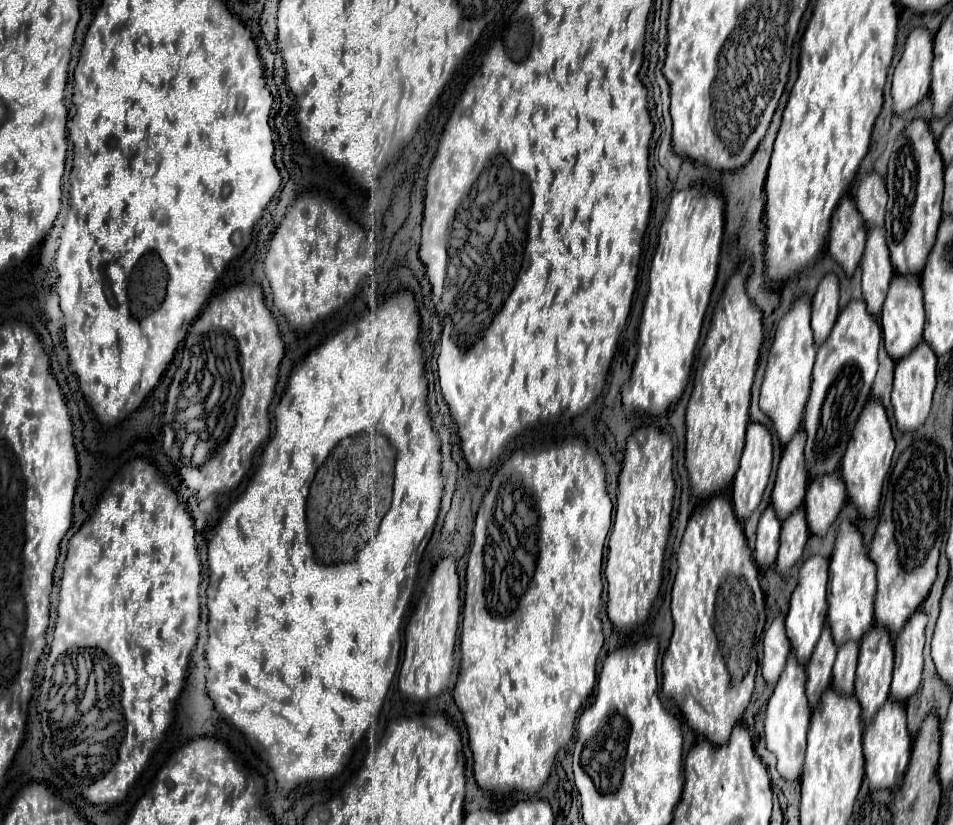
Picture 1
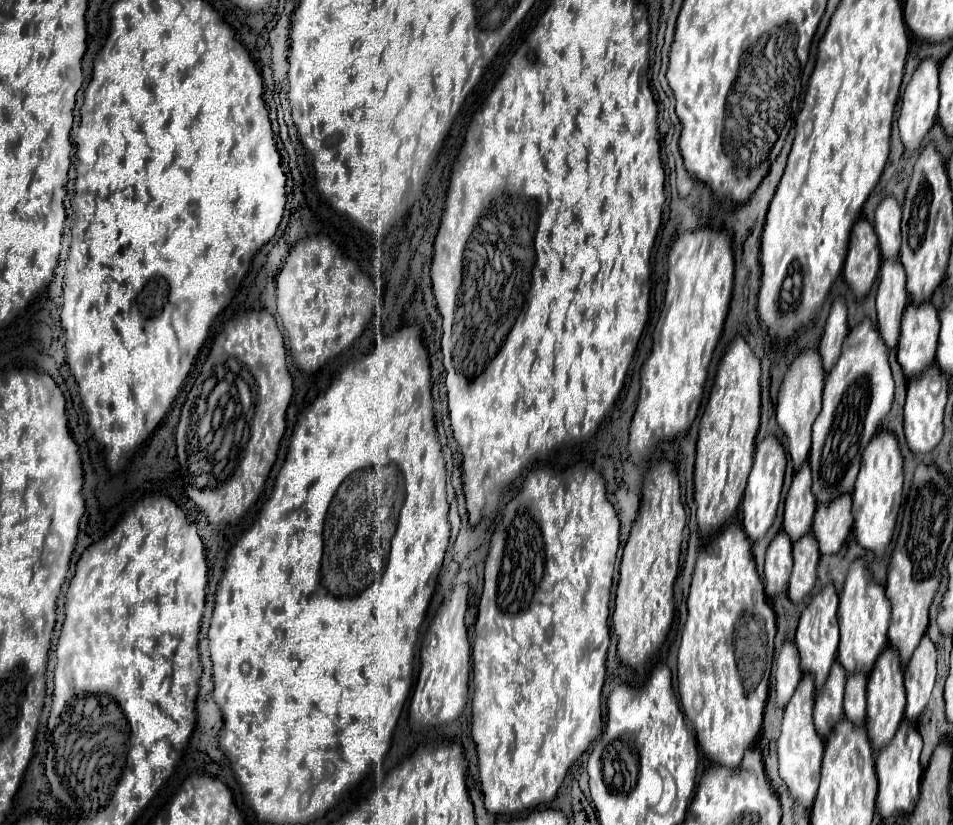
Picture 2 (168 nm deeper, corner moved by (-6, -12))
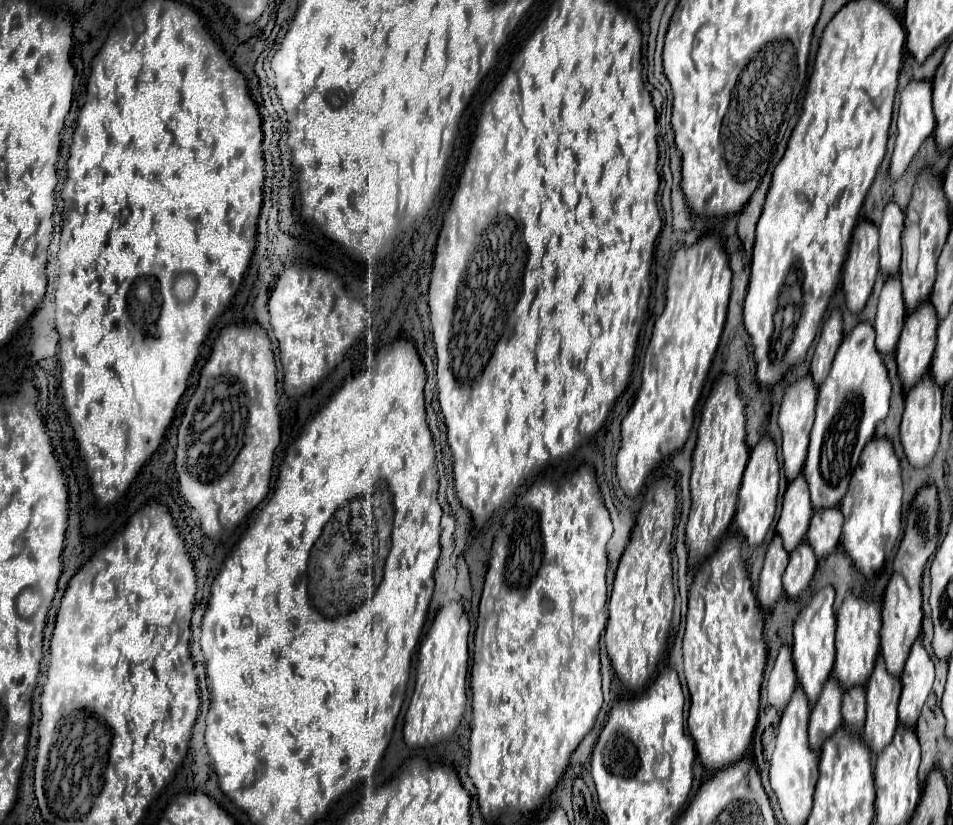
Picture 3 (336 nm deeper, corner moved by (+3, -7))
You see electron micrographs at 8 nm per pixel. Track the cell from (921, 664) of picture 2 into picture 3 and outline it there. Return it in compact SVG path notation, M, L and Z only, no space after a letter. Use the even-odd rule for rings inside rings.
M922 635L914 641L910 649L900 681L902 697L898 705L898 719L902 725L914 727L934 681L934 663L922 645Z

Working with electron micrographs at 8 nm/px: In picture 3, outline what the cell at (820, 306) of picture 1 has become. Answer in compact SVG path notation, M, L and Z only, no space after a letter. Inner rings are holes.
M834 309L822 325L822 333L810 365L810 373L816 385L820 385L826 379L826 373L830 371L830 365L840 341L842 341L842 315L838 309Z

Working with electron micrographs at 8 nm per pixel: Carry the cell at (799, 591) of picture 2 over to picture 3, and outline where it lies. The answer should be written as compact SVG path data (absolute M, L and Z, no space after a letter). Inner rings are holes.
M804 541L790 553L790 563L782 577L786 595L796 599L808 587L814 575L814 569L816 569L816 555L810 549L810 545Z

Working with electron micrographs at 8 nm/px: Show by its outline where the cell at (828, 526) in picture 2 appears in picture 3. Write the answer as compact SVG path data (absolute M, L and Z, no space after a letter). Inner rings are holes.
M838 507L814 511L808 533L806 533L806 541L814 549L816 557L824 557L836 549L840 531L842 531L842 521L844 517Z

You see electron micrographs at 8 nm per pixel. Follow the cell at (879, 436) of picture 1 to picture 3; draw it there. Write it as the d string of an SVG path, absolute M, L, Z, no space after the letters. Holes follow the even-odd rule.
M874 437L866 443L860 465L850 479L848 493L844 495L840 509L844 513L842 545L856 569L866 577L874 577L886 559L886 541L898 539L900 535L900 509L902 509L902 479L900 463L894 455L892 441L886 437Z

